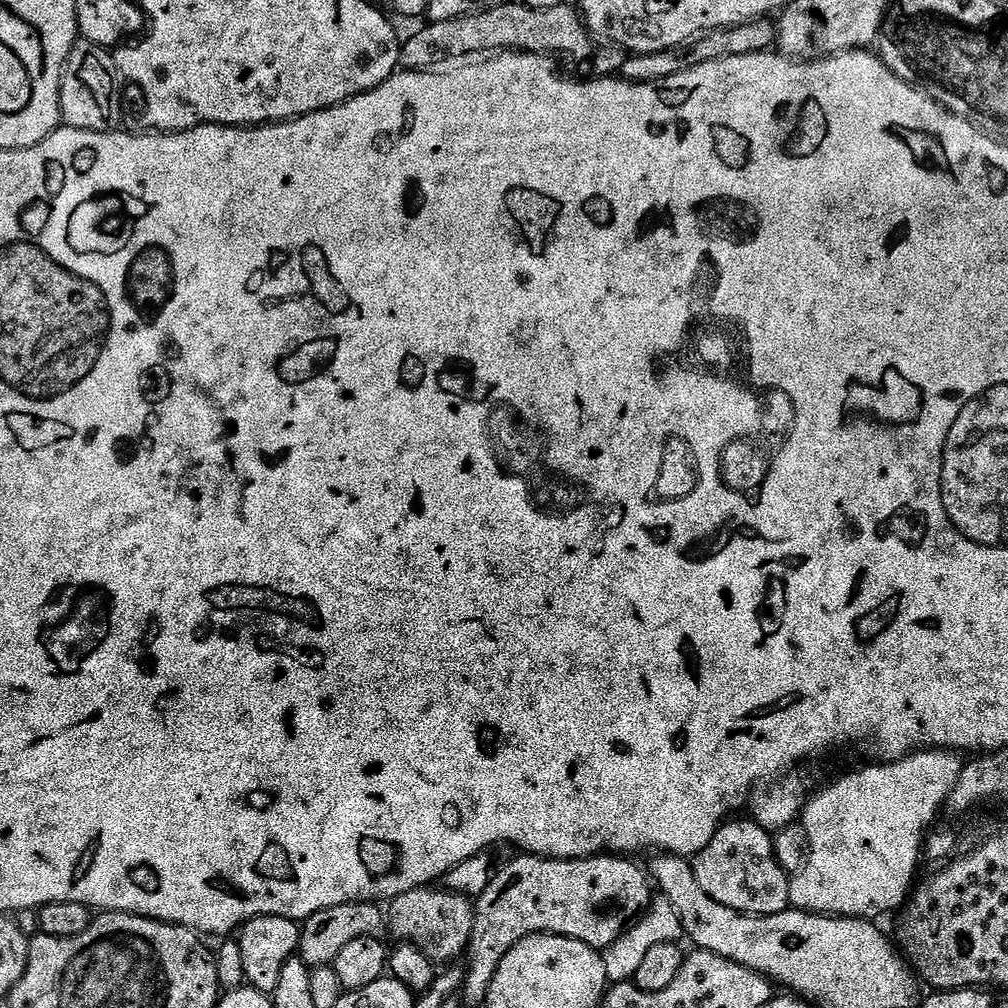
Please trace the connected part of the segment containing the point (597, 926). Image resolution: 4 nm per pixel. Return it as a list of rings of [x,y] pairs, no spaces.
[[[520,854],[517,860],[509,859],[504,867],[497,872],[494,882],[490,882],[490,886],[486,886],[486,890],[482,895],[475,897],[474,907],[476,917],[474,918],[474,930],[472,937],[468,943],[468,951],[466,953],[466,979],[462,985],[462,1000],[465,1005],[480,1004],[483,1005],[488,999],[488,991],[490,990],[490,982],[494,982],[494,974],[498,970],[498,966],[502,962],[502,958],[506,958],[506,954],[518,941],[526,939],[528,936],[537,934],[551,934],[553,936],[569,936],[575,940],[580,940],[583,944],[588,944],[597,950],[608,948],[616,941],[624,932],[627,932],[630,925],[647,909],[648,905],[654,899],[654,888],[650,883],[650,876],[647,871],[644,872],[636,864],[631,864],[631,859],[625,858],[620,854],[601,854],[599,856],[585,856],[583,860],[550,860],[543,856],[534,856],[531,854]]]

